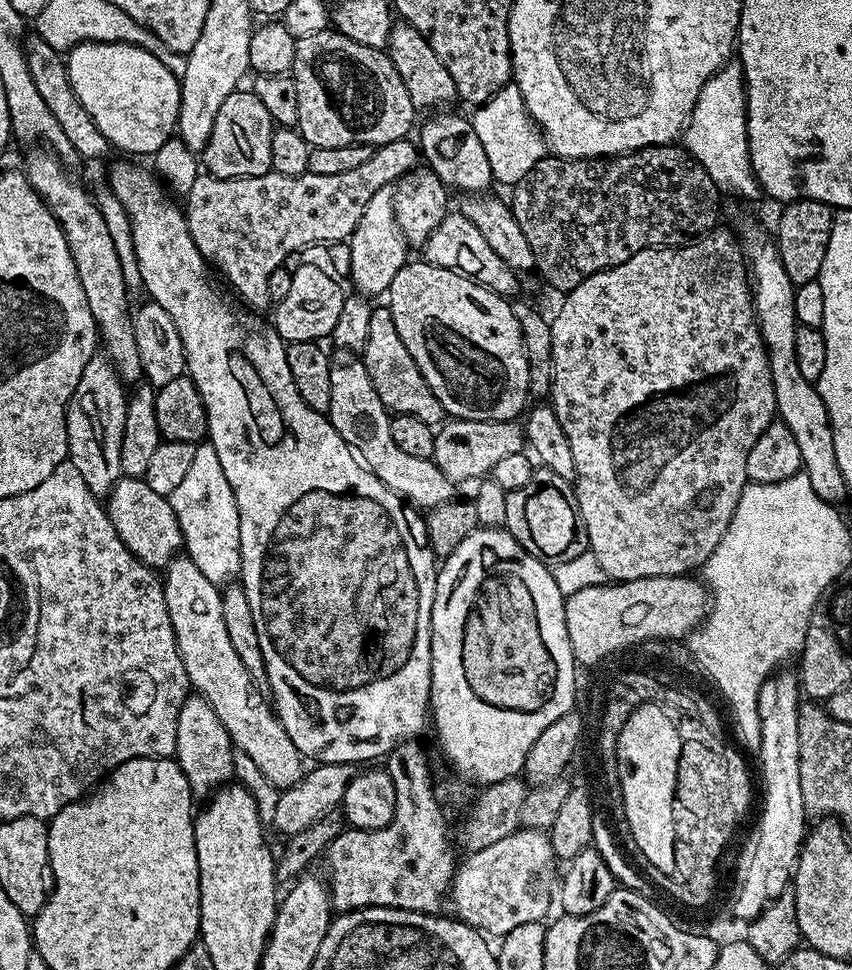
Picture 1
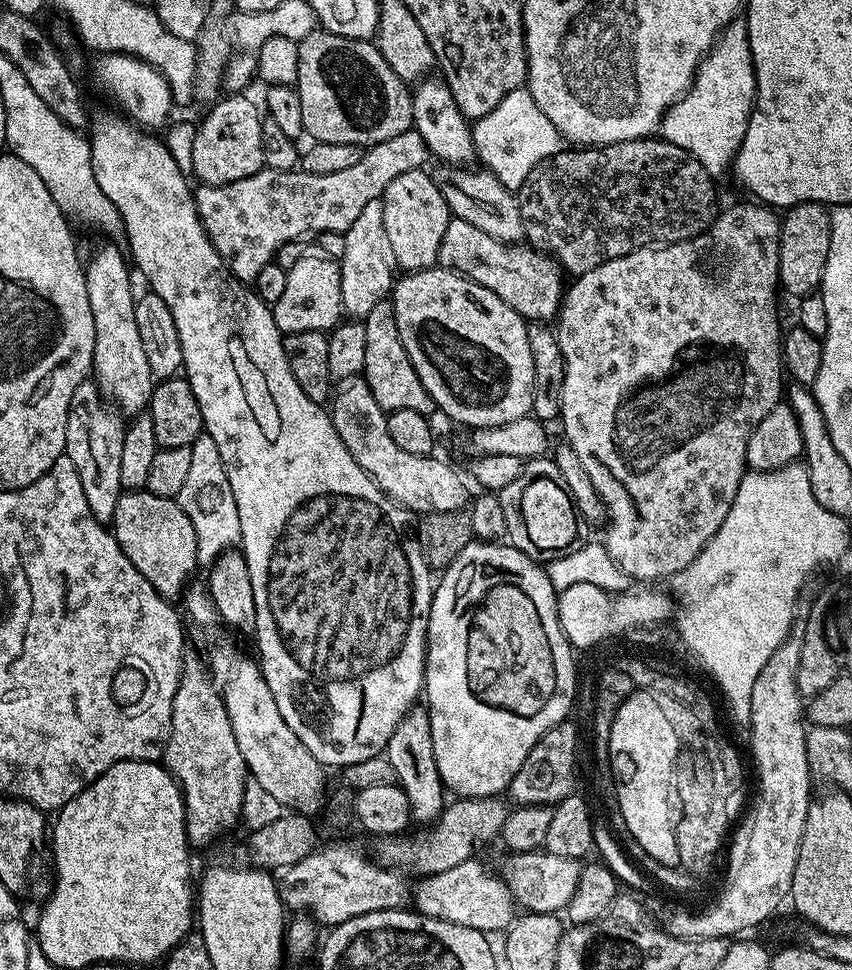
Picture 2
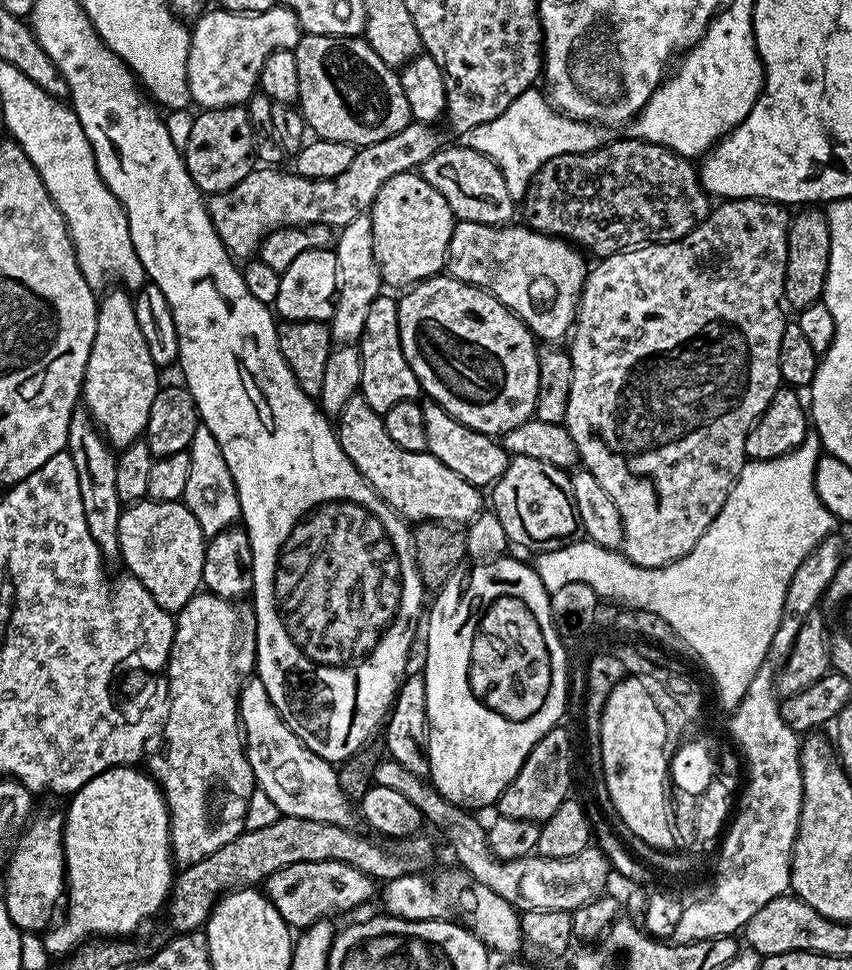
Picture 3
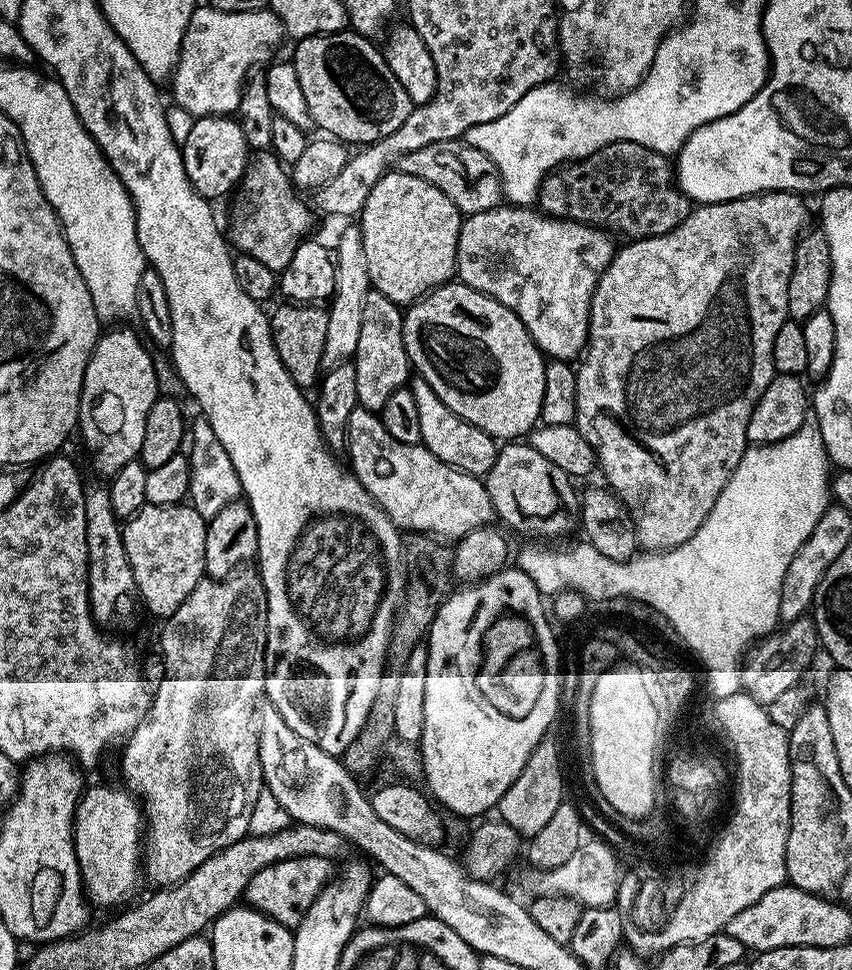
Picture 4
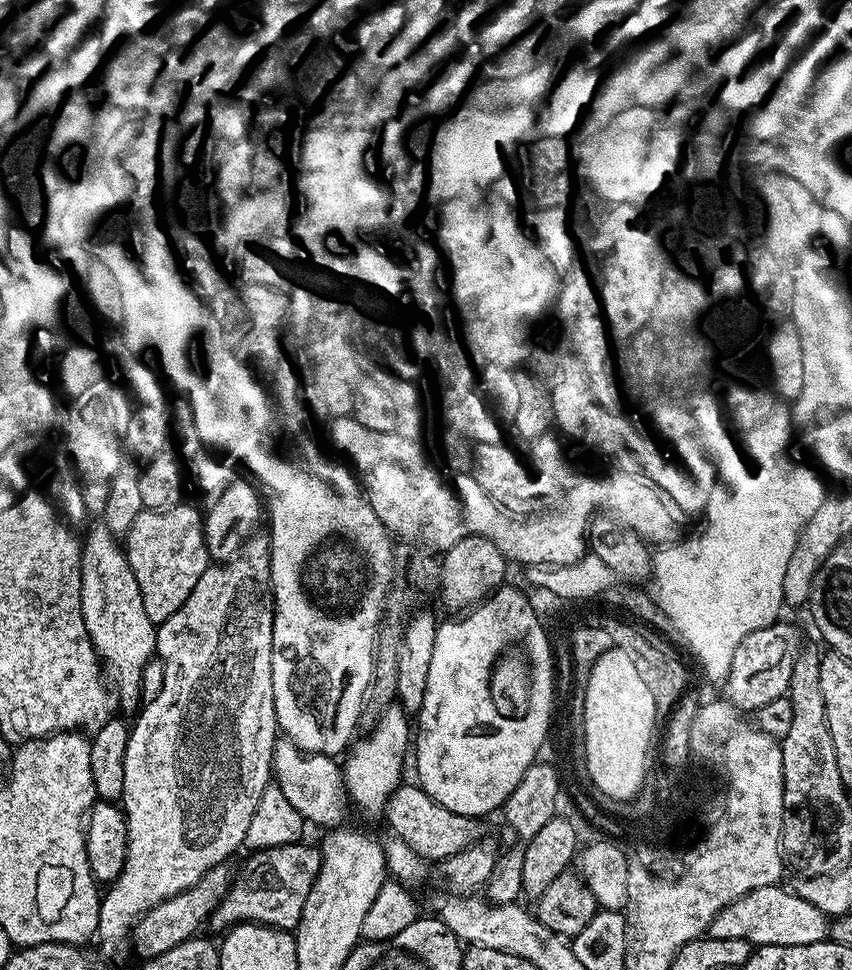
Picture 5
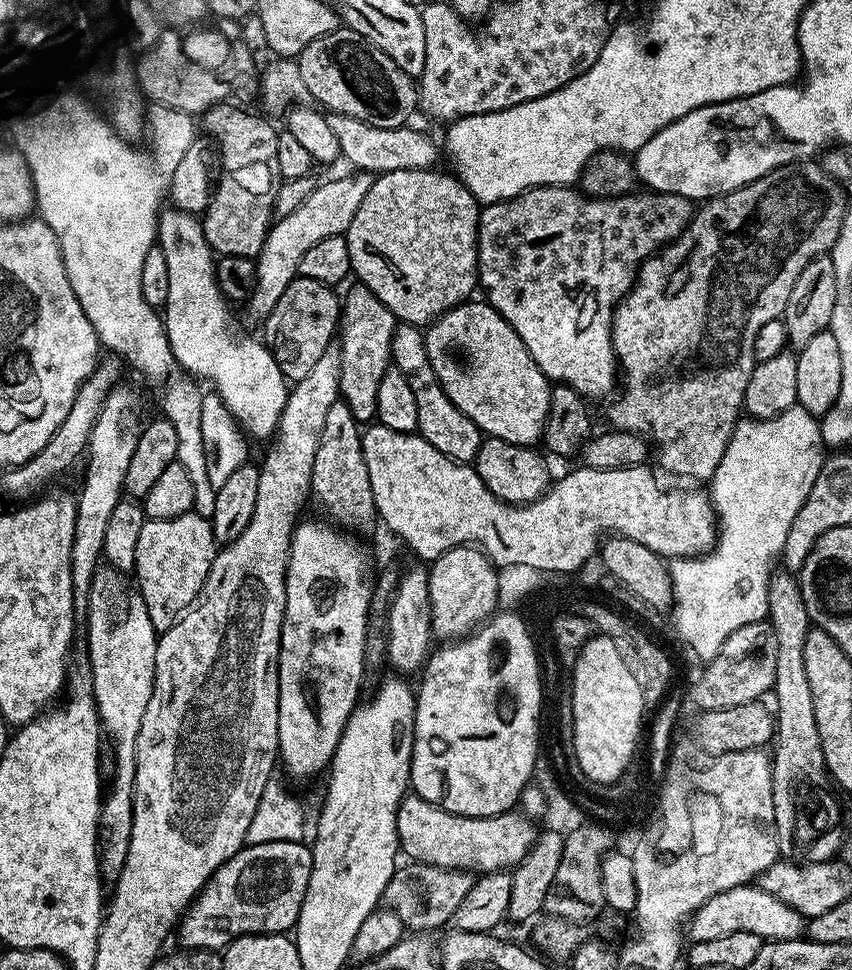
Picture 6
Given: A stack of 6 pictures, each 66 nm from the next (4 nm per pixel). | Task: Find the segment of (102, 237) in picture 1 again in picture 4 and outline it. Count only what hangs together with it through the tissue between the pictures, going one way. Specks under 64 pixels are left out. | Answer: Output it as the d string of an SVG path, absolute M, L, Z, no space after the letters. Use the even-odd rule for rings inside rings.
M112 326L101 335L82 382L78 436L80 432L104 478L111 478L126 462L139 457L146 438L146 418L150 418L150 406L158 399L156 360L148 353L149 345L140 341L141 333L128 327L132 326Z

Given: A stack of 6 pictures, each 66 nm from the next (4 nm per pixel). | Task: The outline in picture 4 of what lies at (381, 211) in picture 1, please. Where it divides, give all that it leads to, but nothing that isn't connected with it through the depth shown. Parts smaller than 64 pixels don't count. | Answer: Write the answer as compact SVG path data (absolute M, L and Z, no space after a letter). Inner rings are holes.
M352 226L334 244L336 249L336 285L330 303L327 305L326 346L322 346L322 369L349 363L358 350L358 338L362 334L362 314L366 306L366 294L370 290L367 274L363 236L359 227Z

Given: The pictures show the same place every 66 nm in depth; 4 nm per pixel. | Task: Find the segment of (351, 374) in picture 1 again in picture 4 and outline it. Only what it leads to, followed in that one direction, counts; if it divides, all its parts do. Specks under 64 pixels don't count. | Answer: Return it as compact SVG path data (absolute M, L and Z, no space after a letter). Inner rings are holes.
M357 406L348 419L346 449L352 459L350 471L368 491L370 498L405 533L427 532L455 542L494 520L485 481L471 476L430 454L423 444L398 442L390 438L379 415Z

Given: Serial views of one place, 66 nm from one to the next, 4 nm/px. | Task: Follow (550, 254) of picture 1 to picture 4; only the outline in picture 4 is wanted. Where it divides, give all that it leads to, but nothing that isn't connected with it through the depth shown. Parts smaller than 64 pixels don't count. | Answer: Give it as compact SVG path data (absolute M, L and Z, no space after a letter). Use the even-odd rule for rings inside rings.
M614 142L613 144L607 144L602 150L598 150L594 154L587 156L585 160L571 161L551 172L545 176L543 182L540 183L538 189L538 208L544 215L553 217L558 220L575 220L579 224L592 225L598 229L605 229L609 233L616 234L621 232L622 235L628 236L629 241L633 240L645 240L651 236L661 236L666 234L670 230L679 228L690 211L690 201L683 192L680 191L676 180L674 179L674 164L671 159L665 153L655 152L650 150L646 146L638 146L638 142Z

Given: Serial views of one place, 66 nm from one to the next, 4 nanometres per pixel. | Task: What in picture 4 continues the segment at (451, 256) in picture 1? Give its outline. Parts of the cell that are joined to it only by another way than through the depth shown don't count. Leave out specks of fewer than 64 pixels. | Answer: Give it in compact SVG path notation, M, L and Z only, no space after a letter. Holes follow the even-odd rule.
M497 206L482 213L474 213L463 217L463 224L459 230L459 240L457 242L456 274L461 283L470 285L472 289L476 289L480 293L486 293L487 296L495 297L508 309L514 310L518 314L519 320L523 322L523 325L531 334L532 340L539 346L544 355L551 359L574 360L581 355L587 343L589 308L592 305L592 296L597 286L597 278L616 253L616 246L613 246L610 239L612 239L611 235L605 229L579 224L575 220L558 220L528 206Z

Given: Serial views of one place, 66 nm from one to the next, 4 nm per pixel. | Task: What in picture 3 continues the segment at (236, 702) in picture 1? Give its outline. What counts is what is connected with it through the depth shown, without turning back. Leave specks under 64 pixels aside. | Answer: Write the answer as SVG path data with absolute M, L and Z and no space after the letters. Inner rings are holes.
M252 678L240 689L240 722L244 746L250 762L250 770L256 779L257 789L265 792L280 811L281 816L314 818L314 822L326 822L334 826L352 828L358 820L353 801L342 790L340 773L333 761L324 760L310 750L286 726L278 710L266 694L266 686L258 678Z

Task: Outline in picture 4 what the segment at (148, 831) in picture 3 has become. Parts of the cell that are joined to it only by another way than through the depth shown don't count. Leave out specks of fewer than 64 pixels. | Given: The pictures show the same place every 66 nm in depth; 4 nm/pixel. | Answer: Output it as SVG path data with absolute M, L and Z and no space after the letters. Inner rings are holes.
M100 784L89 792L87 789L76 807L72 834L87 899L93 905L101 904L104 908L122 903L131 894L136 875L139 877L142 872L142 837L146 832L142 805L127 787L119 787Z

